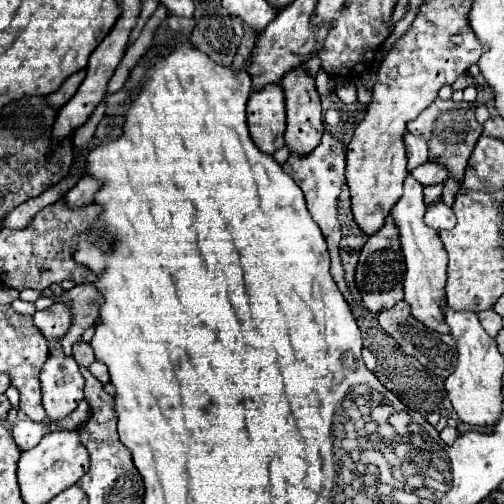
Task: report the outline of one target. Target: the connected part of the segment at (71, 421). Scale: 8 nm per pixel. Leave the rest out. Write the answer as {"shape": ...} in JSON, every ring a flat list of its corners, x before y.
{"shape":[[83,399,67,419,59,421,59,425,65,429,79,429,83,423,87,423,87,419,89,419,89,403]]}

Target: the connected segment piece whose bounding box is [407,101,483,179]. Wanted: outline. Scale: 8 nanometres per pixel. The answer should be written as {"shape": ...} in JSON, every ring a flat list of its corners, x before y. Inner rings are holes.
{"shape":[[461,101,459,103,459,111,465,111,465,117,461,117,459,123,441,123,439,117,443,117,443,115,437,113,437,103,435,103,435,107,431,105,425,111,421,111,417,119,413,119,413,121,407,123,407,131,409,133,415,133,415,135,419,135,419,137,423,137,427,141,429,161,435,161,435,163,445,165,449,169,449,175,455,177,455,179,461,179,463,177,465,167,467,167,467,161,469,161,469,155,471,155,477,139,483,133,483,125,479,125,475,121,475,113,471,115,471,111,475,111,473,105,475,103,467,103,467,101],[471,117,473,117,473,121,471,121]]}

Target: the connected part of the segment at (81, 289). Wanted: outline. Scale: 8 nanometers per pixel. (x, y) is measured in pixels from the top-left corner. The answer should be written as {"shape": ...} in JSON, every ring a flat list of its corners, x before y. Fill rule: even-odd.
{"shape":[[81,283,75,285,71,291,65,291,63,297,71,299,69,307,75,315,73,327,70,327,67,335,61,341,64,353,67,356,73,356,72,346,79,341,81,333,93,325,93,321,99,315,99,307,103,305,103,297,97,291,93,283]]}

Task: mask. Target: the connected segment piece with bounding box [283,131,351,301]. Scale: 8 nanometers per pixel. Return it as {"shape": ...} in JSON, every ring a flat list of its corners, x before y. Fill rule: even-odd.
{"shape":[[325,131,321,143,315,147,315,151,311,155,307,155,307,157,291,155,287,159,287,163,283,165,283,171,301,187,301,191,305,195,307,211,313,217,313,221,319,225,319,229,327,241,327,249,331,253,331,275,333,275,339,291,345,295,345,299,351,301,351,293,349,293,349,287,345,283,343,267,341,267,341,259,339,259,341,227,337,221,337,201,339,201,341,189,345,185,345,151,343,151,343,145,331,133]]}

